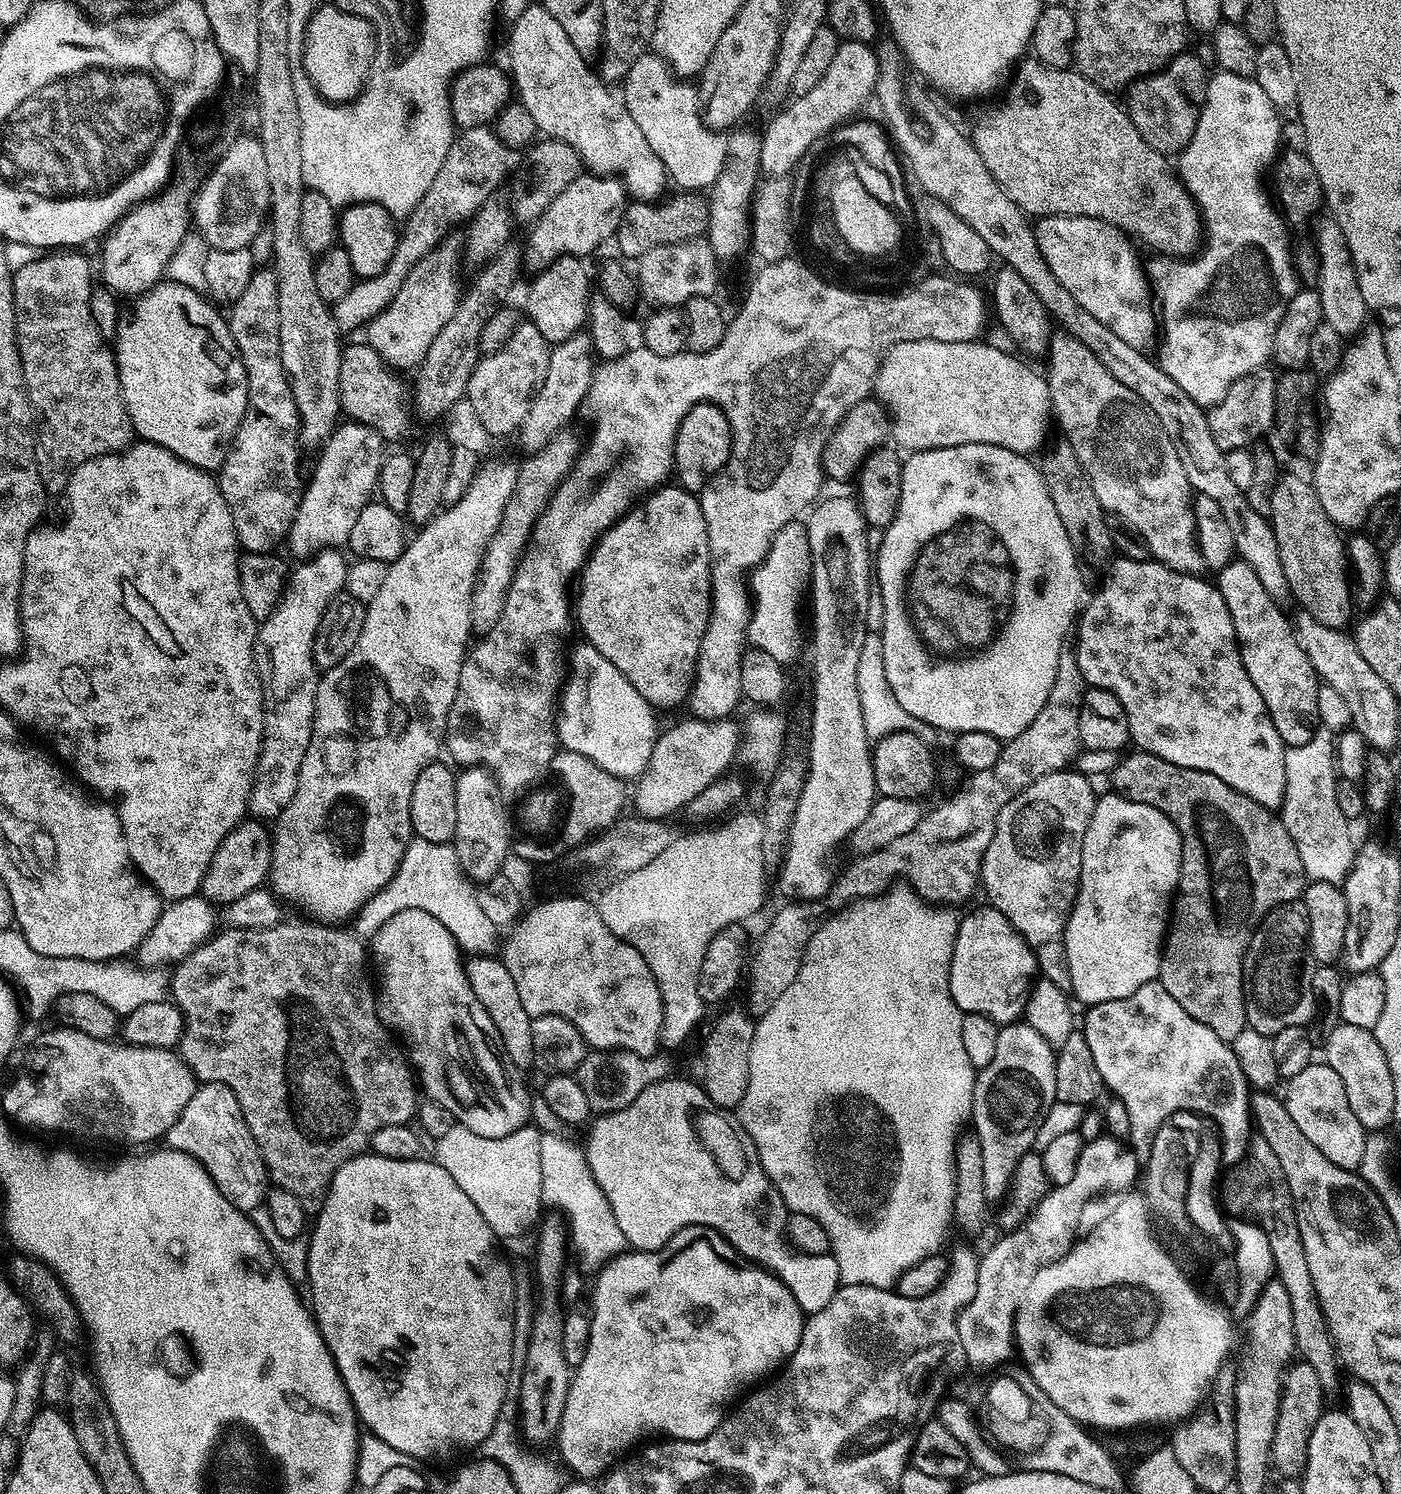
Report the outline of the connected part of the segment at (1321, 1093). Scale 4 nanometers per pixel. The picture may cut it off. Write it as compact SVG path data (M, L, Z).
M1309 1063L1308 1067L1303 1068L1298 1074L1287 1077L1285 1084L1288 1085L1284 1088L1284 1094L1282 1093L1283 1104L1294 1125L1302 1130L1307 1141L1316 1146L1336 1168L1359 1169L1360 1159L1364 1153L1365 1129L1351 1118L1343 1120L1332 1109L1332 1104L1328 1101L1328 1088L1324 1085L1325 1069L1317 1064Z

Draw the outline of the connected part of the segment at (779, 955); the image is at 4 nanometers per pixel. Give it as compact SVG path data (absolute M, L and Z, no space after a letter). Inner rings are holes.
M800 900L804 908L793 908L790 902L777 907L774 922L770 922L770 930L759 937L756 953L751 953L750 963L746 968L746 984L748 980L748 1000L756 1014L764 1013L773 1004L786 986L794 982L798 961L803 953L804 945L814 933L817 925L808 919L808 900Z

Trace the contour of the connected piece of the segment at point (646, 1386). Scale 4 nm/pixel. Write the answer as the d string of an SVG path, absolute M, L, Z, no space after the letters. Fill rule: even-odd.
M695 1224L678 1230L664 1247L656 1249L655 1252L632 1250L625 1255L617 1256L615 1260L609 1261L599 1269L597 1276L600 1277L596 1280L596 1312L591 1313L586 1358L582 1358L582 1362L574 1370L576 1440L564 1440L560 1444L561 1458L580 1475L577 1476L580 1478L603 1477L617 1463L616 1455L626 1451L643 1432L656 1431L660 1435L657 1437L669 1440L705 1440L724 1419L726 1409L729 1407L728 1399L736 1395L739 1397L745 1390L759 1385L765 1379L763 1376L767 1372L775 1373L794 1354L802 1338L806 1316L800 1311L800 1304L794 1298L792 1291L784 1285L783 1279L775 1280L771 1271L755 1263L746 1262L723 1236L706 1226Z

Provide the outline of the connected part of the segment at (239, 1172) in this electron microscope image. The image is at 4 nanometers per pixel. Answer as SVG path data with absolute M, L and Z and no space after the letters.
M201 1083L178 1122L168 1131L166 1144L177 1152L189 1152L195 1160L201 1161L220 1193L239 1212L255 1213L255 1208L265 1203L270 1191L268 1167L264 1165L260 1147L256 1145L254 1134L250 1134L238 1098L230 1086Z

